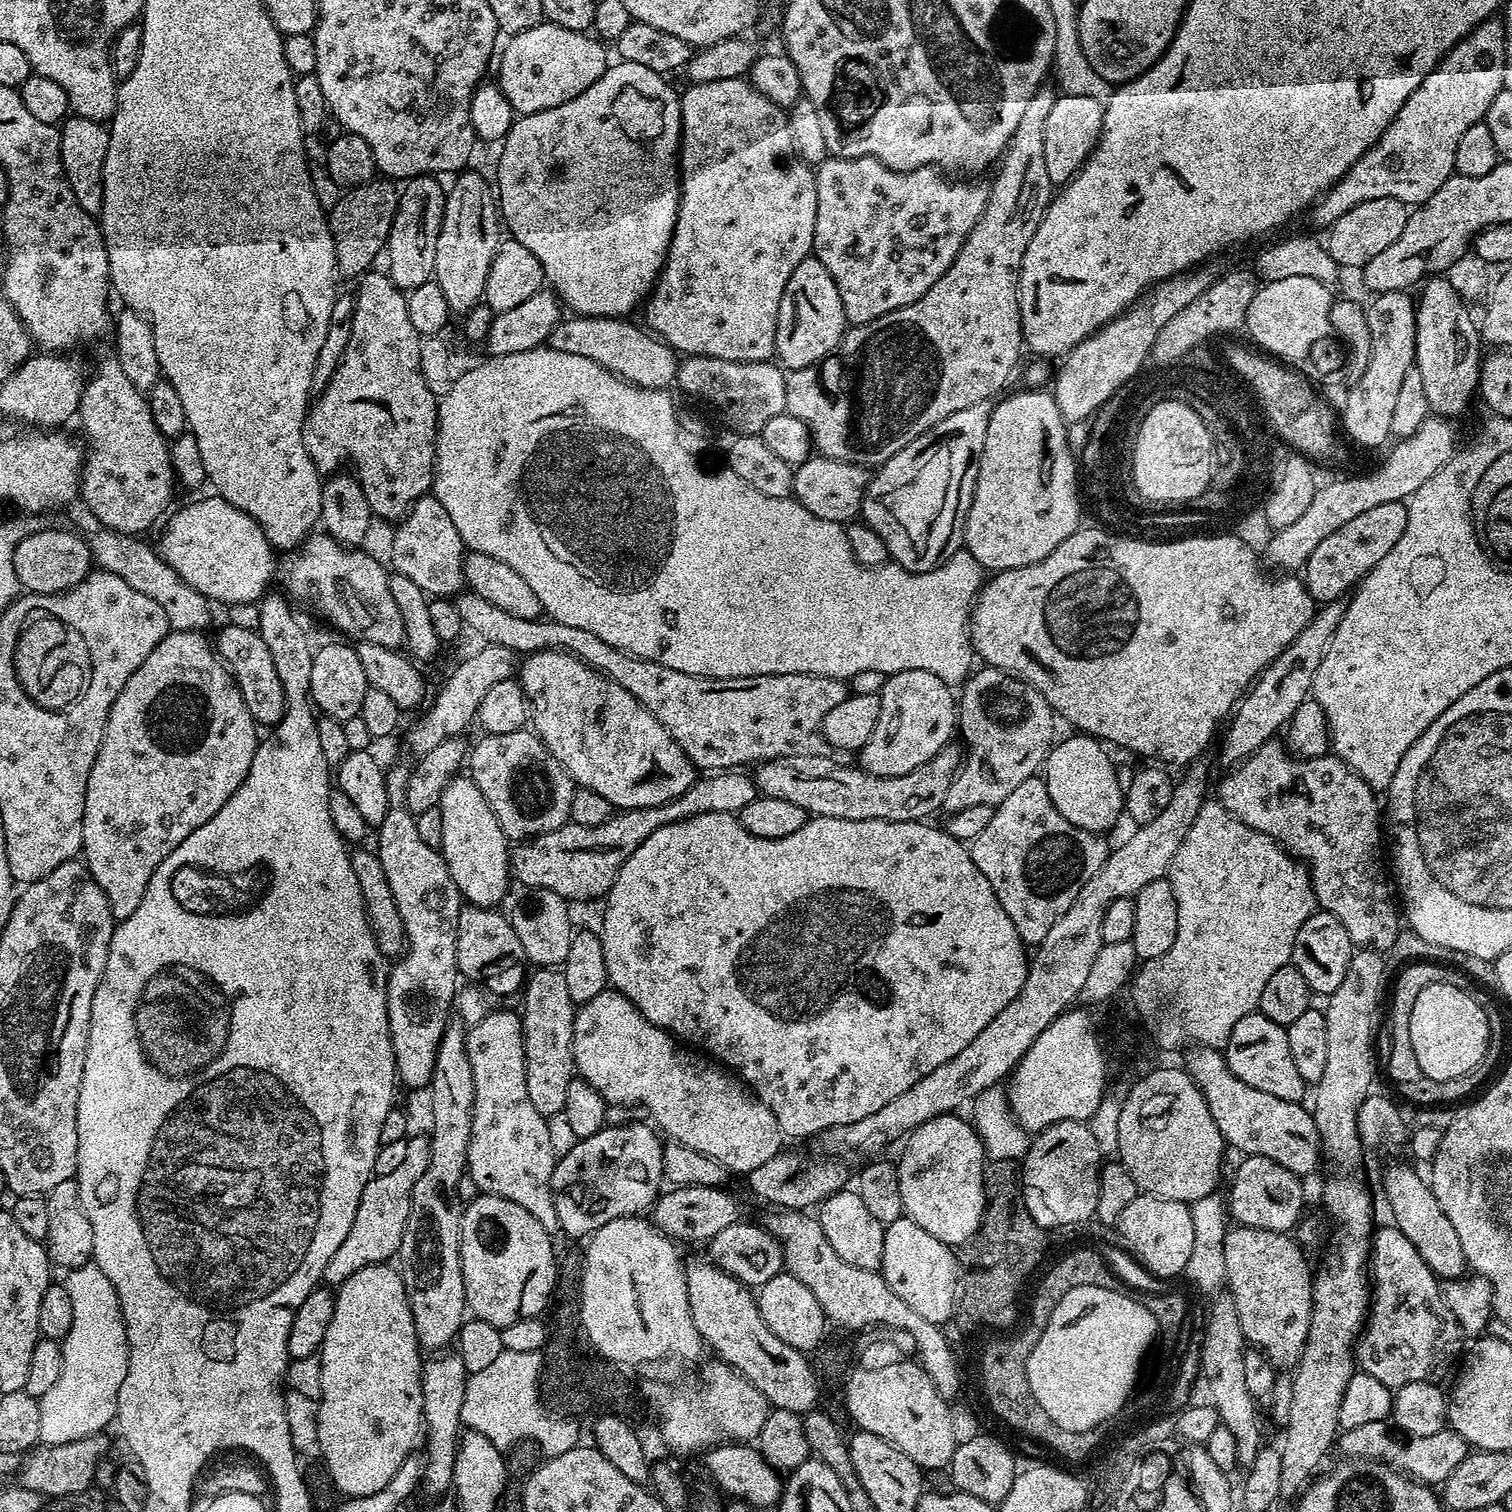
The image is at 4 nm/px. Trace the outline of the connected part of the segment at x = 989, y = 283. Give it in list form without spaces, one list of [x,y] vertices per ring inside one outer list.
[[[1048,86],[1037,88],[1034,98],[1030,98],[1030,103],[1027,104],[1026,111],[1023,112],[1022,119],[1018,121],[1018,126],[1014,129],[1014,134],[995,169],[995,172],[997,171],[996,177],[993,178],[992,184],[990,183],[988,188],[988,201],[984,207],[984,213],[978,218],[976,227],[970,230],[962,250],[958,250],[950,270],[946,270],[946,274],[942,274],[942,278],[938,278],[938,282],[934,282],[934,286],[930,286],[930,290],[926,290],[926,294],[922,294],[922,298],[918,298],[918,302],[914,302],[910,306],[902,306],[877,320],[849,327],[845,331],[844,337],[840,339],[836,351],[828,359],[821,360],[819,364],[809,368],[791,369],[785,375],[786,411],[794,418],[806,422],[806,426],[812,432],[812,443],[815,451],[819,455],[831,460],[841,460],[865,466],[885,464],[890,457],[898,454],[898,450],[902,450],[910,441],[918,438],[926,430],[938,426],[938,422],[950,418],[950,414],[958,414],[958,410],[966,410],[966,406],[974,406],[983,400],[991,401],[992,395],[1003,388],[1004,383],[1008,380],[1008,375],[1015,370],[1016,363],[1020,360],[1020,348],[1022,352],[1025,347],[1024,331],[1020,321],[1020,267],[1022,266],[1022,258],[1026,254],[1026,246],[1030,246],[1030,238],[1034,238],[1034,230],[1038,230],[1054,195],[1054,185],[1050,182],[1050,174],[1046,174],[1046,153],[1044,153],[1042,143],[1046,131],[1046,117],[1050,114],[1057,97],[1057,93],[1051,87],[1049,88]]]

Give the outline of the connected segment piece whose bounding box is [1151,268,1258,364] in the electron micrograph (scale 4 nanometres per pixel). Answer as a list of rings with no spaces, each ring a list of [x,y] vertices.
[[[1240,268],[1237,272],[1228,272],[1221,275],[1210,287],[1198,294],[1186,310],[1178,310],[1162,330],[1158,330],[1158,338],[1154,338],[1151,359],[1160,364],[1168,364],[1179,356],[1187,354],[1191,348],[1207,342],[1211,336],[1224,336],[1227,332],[1241,331],[1244,328],[1246,310],[1250,302],[1254,302],[1254,294],[1258,287],[1258,277],[1255,271]]]

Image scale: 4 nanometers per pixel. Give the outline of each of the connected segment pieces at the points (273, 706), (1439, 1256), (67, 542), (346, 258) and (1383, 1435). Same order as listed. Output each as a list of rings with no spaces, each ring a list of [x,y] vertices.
[[[225,623],[225,628],[214,636],[216,655],[228,666],[236,684],[242,690],[242,698],[246,702],[246,710],[256,719],[257,725],[274,726],[282,718],[288,708],[288,699],[282,690],[282,681],[278,678],[278,669],[274,666],[274,658],[270,654],[266,642],[262,642],[257,629]]]
[[[1392,1164],[1384,1172],[1384,1196],[1388,1199],[1388,1208],[1392,1211],[1391,1223],[1414,1245],[1414,1250],[1422,1254],[1422,1262],[1441,1281],[1461,1279],[1469,1271],[1468,1259],[1458,1242],[1458,1230],[1454,1230],[1450,1218],[1438,1206],[1434,1198],[1431,1183],[1426,1182],[1408,1164]]]
[[[63,527],[58,530],[42,530],[41,533],[24,537],[16,544],[14,550],[14,574],[18,574],[18,582],[25,593],[37,592],[38,594],[54,594],[65,592],[67,588],[73,588],[82,578],[86,578],[93,571],[94,563],[91,556],[89,543],[72,532],[67,532]]]
[[[373,178],[356,188],[349,188],[327,213],[328,229],[334,242],[336,270],[341,277],[359,277],[369,271],[376,255],[385,251],[396,204],[400,200],[397,185],[388,178]]]
[[[1388,1420],[1366,1422],[1366,1426],[1341,1431],[1338,1436],[1338,1448],[1344,1451],[1345,1457],[1378,1460],[1398,1472],[1411,1476],[1413,1481],[1429,1486],[1443,1485],[1466,1455],[1464,1440],[1447,1426],[1438,1434],[1405,1438],[1399,1431],[1390,1427]]]

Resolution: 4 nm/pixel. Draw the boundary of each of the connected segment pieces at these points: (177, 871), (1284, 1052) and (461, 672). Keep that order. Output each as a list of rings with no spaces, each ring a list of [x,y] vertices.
[[[185,862],[180,868],[172,868],[172,876],[168,876],[168,896],[172,896],[176,908],[199,920],[237,920],[239,916],[252,916],[261,895],[260,864],[244,864],[244,868],[208,868],[208,864]]]
[[[1258,1010],[1246,1014],[1246,1018],[1239,1020],[1234,1030],[1230,1030],[1230,1038],[1222,1051],[1234,1078],[1242,1078],[1246,1086],[1254,1086],[1254,1090],[1263,1090],[1266,1094],[1274,1094],[1274,1098],[1295,1104],[1305,1099],[1306,1085],[1302,1074],[1298,1074],[1294,1066],[1294,1057],[1290,1055],[1288,1029],[1285,1025],[1270,1022],[1270,1018]]]
[[[484,644],[477,652],[472,652],[452,673],[448,676],[448,681],[440,688],[440,693],[436,696],[436,701],[432,704],[432,709],[417,722],[412,728],[412,741],[408,748],[415,754],[423,754],[434,750],[438,742],[448,740],[452,736],[460,736],[463,728],[470,725],[476,719],[478,702],[497,682],[509,679],[514,672],[514,654],[506,646],[497,644]]]

